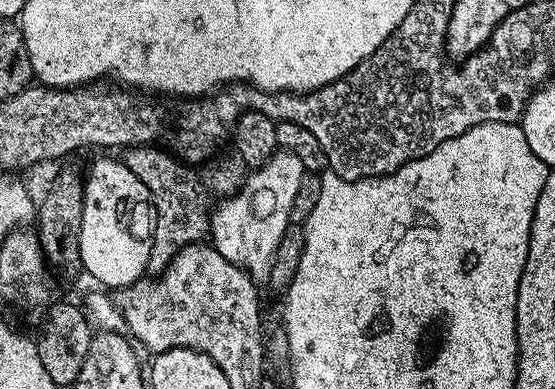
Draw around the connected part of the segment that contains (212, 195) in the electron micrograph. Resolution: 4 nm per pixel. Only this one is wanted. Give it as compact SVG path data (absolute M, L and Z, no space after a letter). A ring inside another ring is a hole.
M133 145L123 152L122 162L130 173L134 173L134 177L138 177L138 181L142 181L142 185L146 185L148 198L152 200L154 226L147 270L158 277L183 247L209 238L216 204L239 191L246 178L246 168L242 157L230 153L225 159L217 158L211 165L205 166L204 175L199 175L195 166L156 146Z

